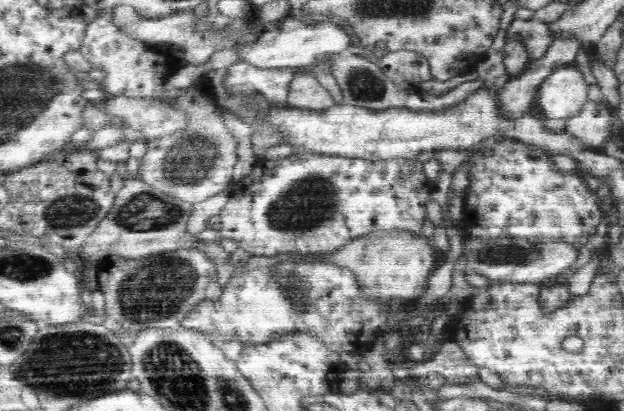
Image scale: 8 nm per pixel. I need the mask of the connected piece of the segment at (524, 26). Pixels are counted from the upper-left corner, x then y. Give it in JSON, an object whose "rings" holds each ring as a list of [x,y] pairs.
{"rings":[[[515,19],[508,28],[508,41],[521,41],[528,52],[530,60],[543,56],[554,41],[551,24],[538,20],[524,21]]]}

